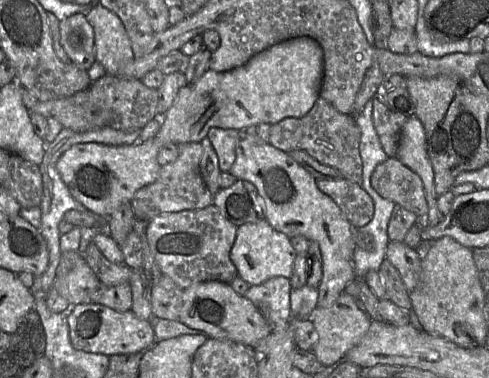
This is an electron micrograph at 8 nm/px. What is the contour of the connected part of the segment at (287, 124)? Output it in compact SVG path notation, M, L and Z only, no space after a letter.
M319 96L305 116L288 117L271 125L269 144L286 153L293 150L305 151L320 163L337 169L346 180L361 186L360 138L361 130L356 118L339 112L330 102Z

